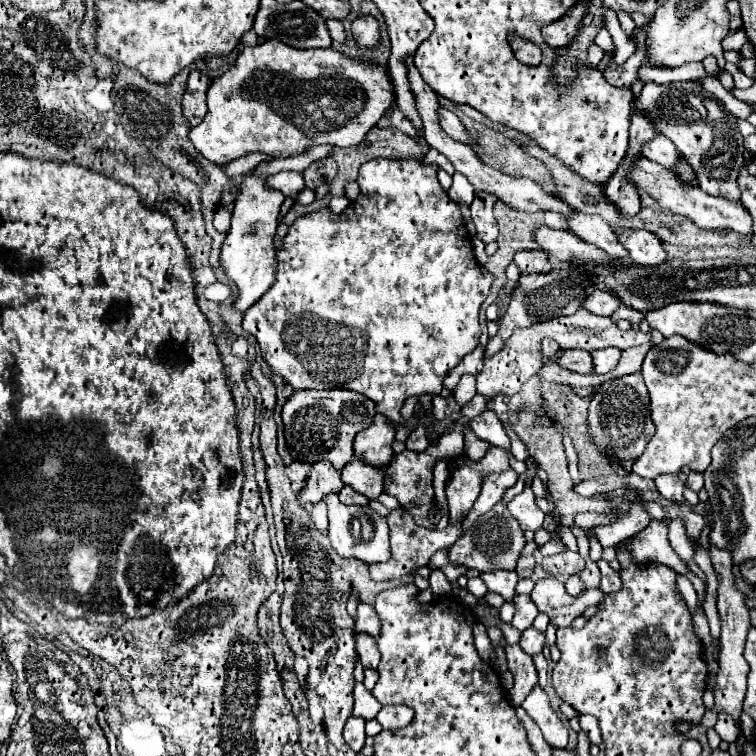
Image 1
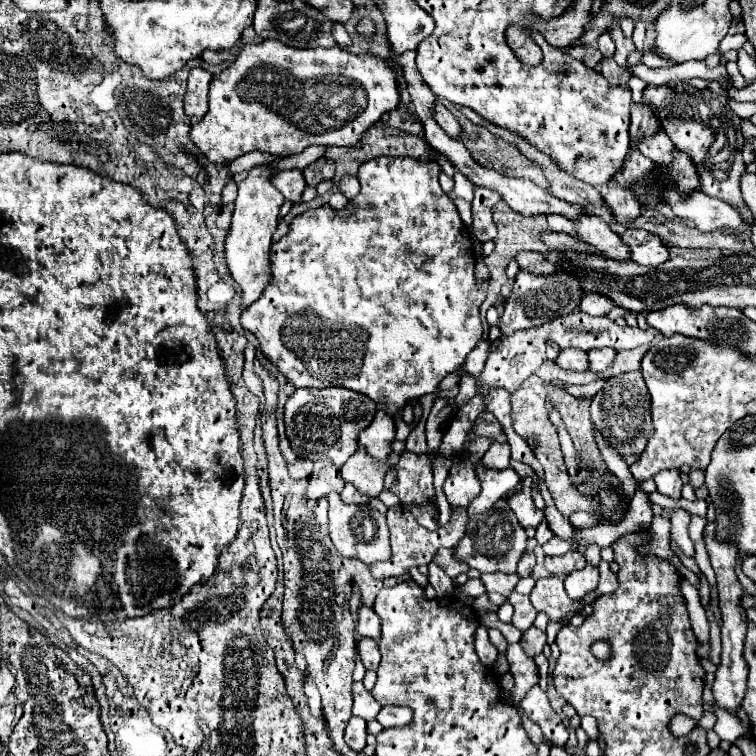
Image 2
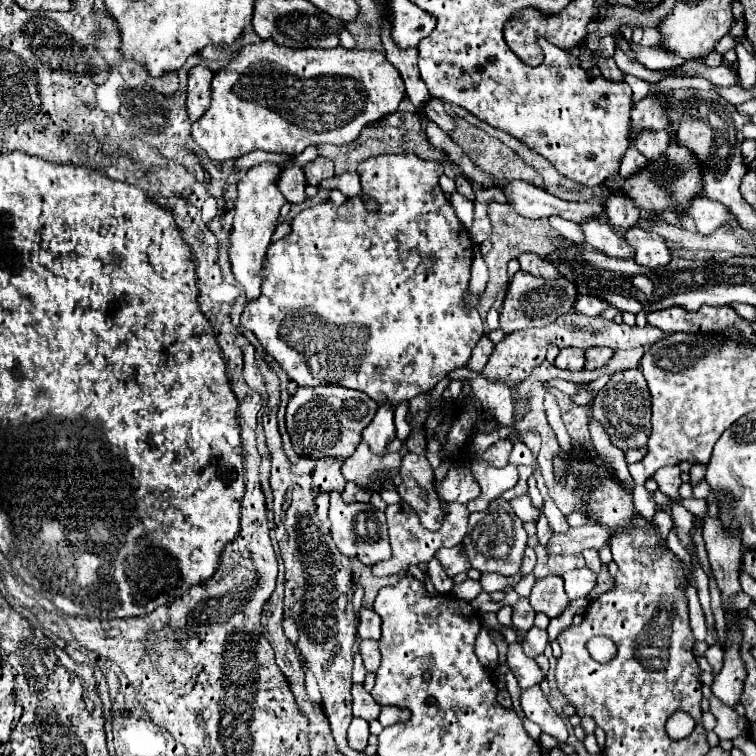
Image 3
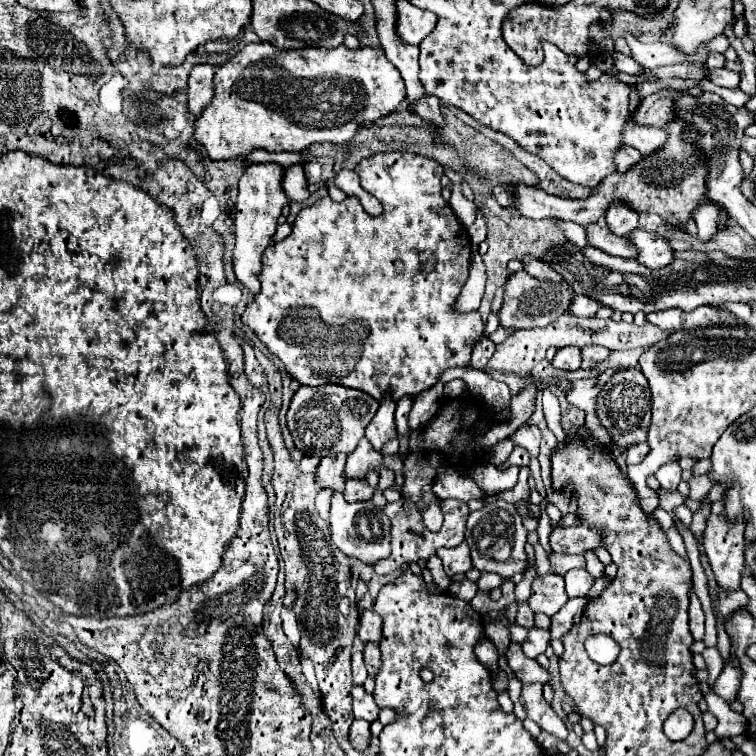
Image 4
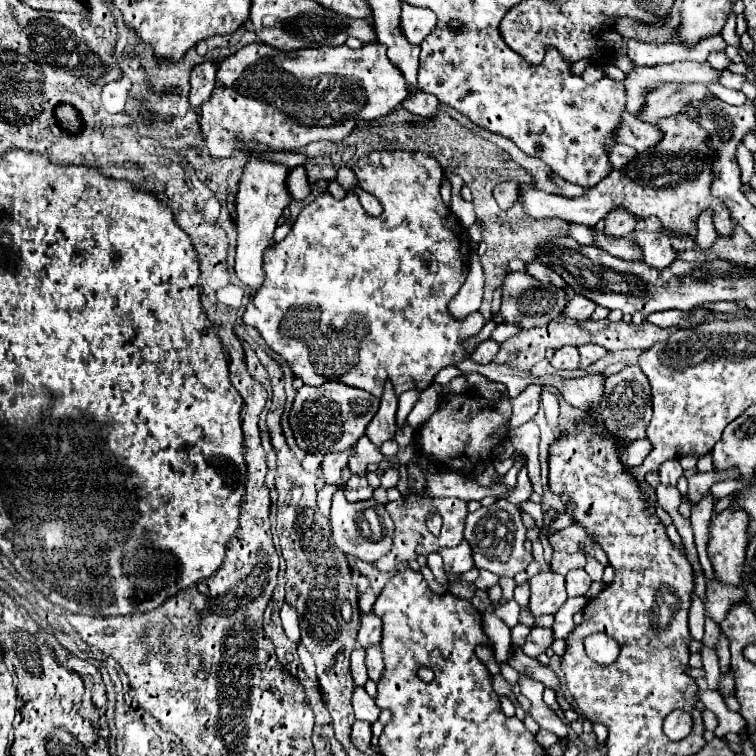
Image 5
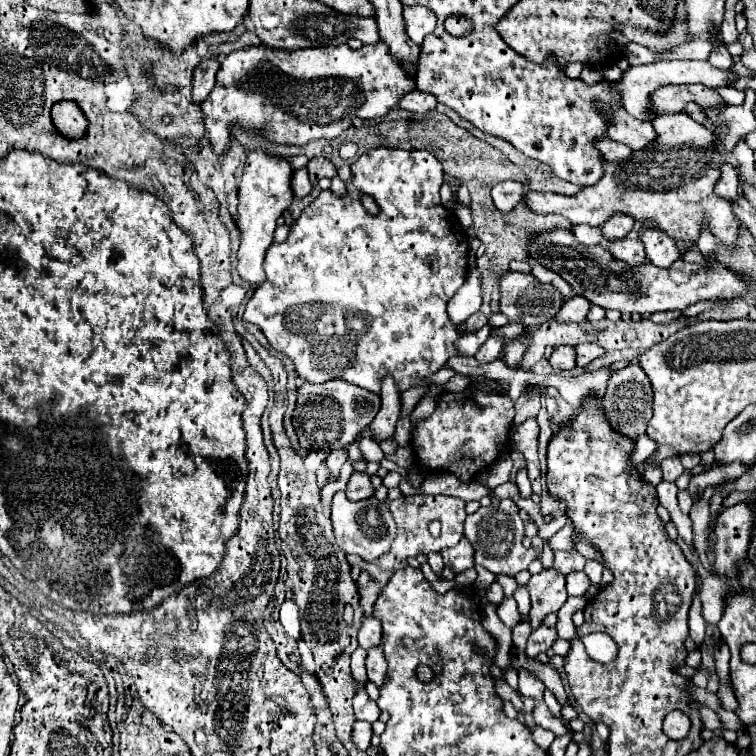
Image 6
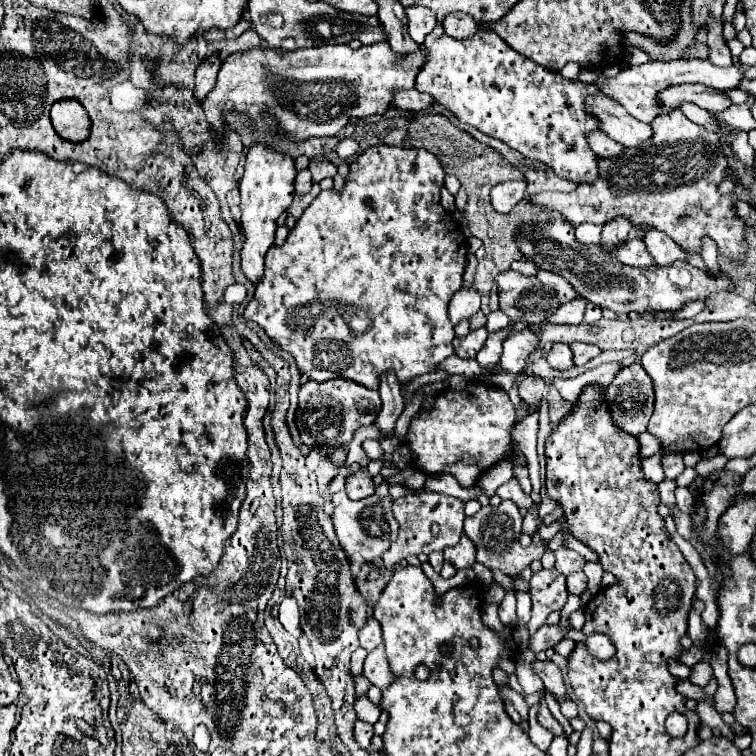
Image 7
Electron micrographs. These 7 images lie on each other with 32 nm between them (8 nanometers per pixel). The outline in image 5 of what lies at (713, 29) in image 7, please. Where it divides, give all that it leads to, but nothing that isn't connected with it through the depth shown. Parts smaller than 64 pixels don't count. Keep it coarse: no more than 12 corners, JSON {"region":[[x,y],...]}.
{"region":[[710,52],[708,64],[724,70],[730,64],[724,52]]}

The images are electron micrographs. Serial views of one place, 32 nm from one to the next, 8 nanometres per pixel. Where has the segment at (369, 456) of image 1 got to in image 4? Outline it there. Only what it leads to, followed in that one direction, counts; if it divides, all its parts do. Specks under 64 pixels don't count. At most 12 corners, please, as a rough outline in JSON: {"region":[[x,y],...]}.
{"region":[[384,398],[364,436],[376,452],[396,438],[396,402]]}

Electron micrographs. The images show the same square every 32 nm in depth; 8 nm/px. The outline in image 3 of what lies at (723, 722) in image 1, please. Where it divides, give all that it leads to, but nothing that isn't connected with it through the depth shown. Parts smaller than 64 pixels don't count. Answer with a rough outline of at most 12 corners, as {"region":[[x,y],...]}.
{"region":[[712,700],[720,740],[734,740],[748,732],[748,722],[732,708]]}

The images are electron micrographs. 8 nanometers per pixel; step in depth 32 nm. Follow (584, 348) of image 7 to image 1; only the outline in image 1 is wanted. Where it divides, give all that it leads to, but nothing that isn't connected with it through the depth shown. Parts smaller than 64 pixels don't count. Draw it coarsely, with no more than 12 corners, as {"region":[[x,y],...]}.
{"region":[[618,348],[592,352],[594,372],[608,374],[620,362]]}

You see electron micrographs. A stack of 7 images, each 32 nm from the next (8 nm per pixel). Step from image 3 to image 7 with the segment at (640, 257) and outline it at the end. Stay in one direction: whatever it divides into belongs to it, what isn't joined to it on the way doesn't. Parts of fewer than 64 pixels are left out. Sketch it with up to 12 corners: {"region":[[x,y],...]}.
{"region":[[660,230],[646,232],[650,256],[656,266],[686,260],[678,244],[672,244]]}

